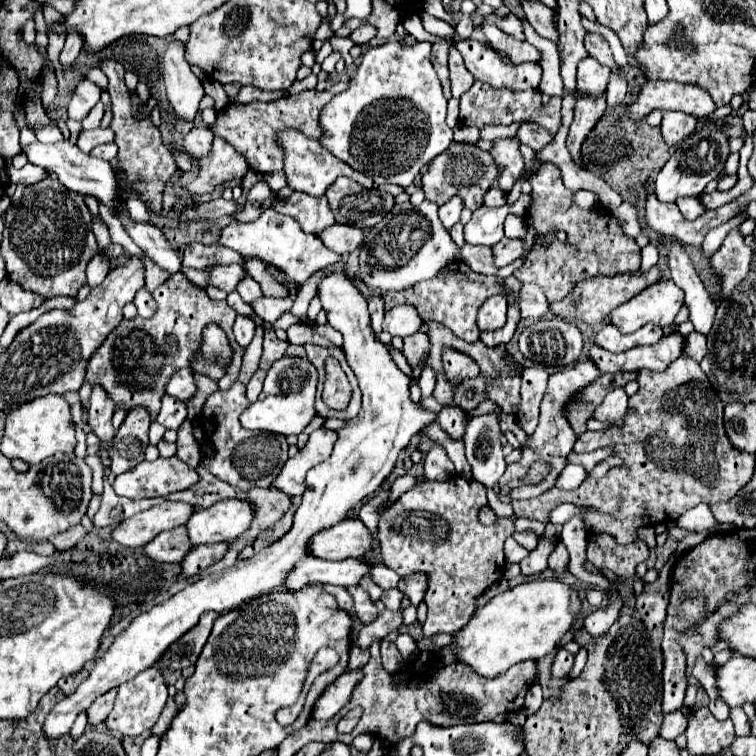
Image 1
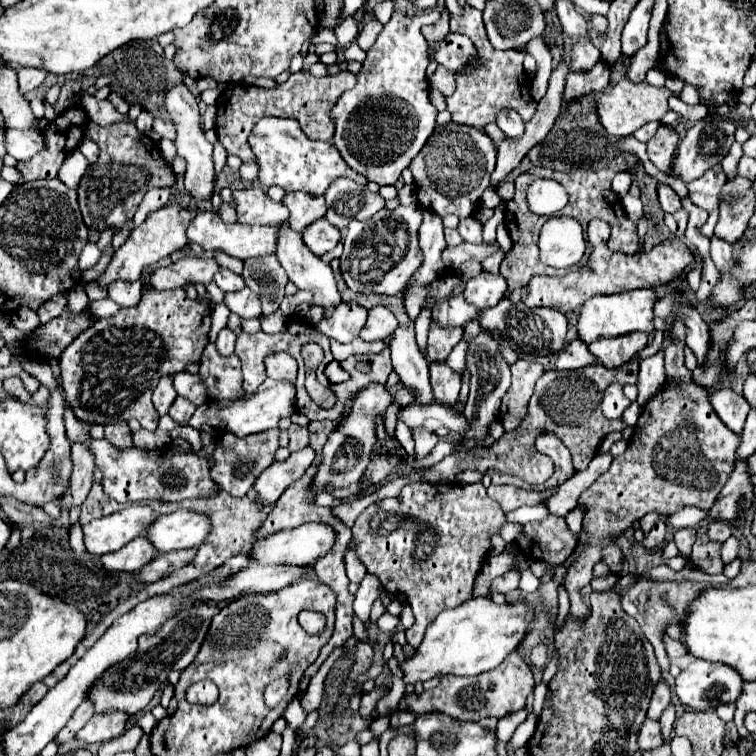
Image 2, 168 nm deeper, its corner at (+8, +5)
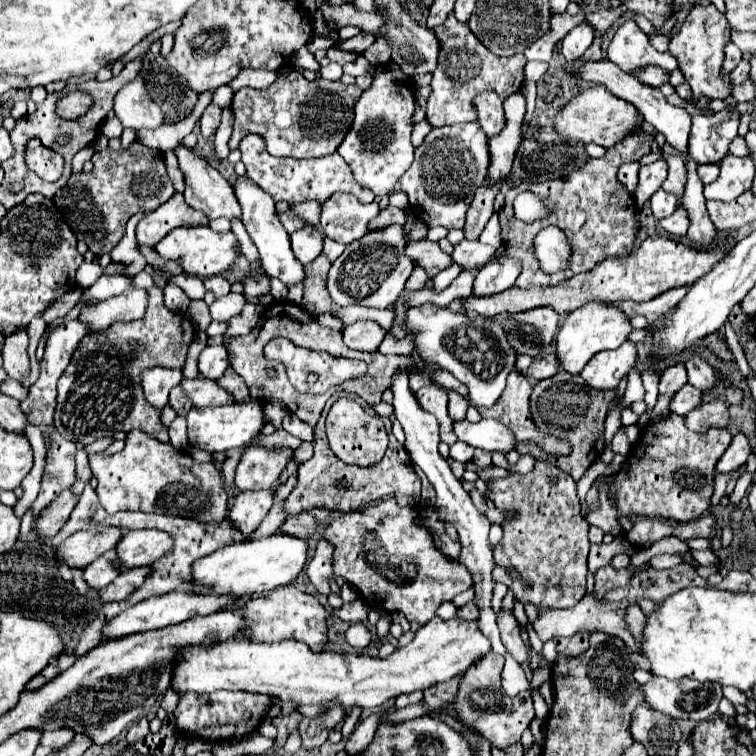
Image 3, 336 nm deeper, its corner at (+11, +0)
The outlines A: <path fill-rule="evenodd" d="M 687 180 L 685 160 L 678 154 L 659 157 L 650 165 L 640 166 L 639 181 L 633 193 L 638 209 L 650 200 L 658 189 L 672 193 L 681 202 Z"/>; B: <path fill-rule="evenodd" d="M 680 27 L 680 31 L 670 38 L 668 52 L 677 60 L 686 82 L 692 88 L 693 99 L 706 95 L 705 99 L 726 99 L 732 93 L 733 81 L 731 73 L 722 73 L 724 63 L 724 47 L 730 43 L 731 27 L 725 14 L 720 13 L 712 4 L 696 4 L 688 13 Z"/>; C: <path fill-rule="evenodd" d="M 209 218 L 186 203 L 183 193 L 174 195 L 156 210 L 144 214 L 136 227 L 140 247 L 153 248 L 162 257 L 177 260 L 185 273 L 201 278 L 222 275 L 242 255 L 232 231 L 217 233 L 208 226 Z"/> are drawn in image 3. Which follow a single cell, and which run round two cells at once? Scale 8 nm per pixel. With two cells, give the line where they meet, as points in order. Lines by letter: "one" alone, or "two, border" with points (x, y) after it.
A: two, border (664, 157), (667, 162), (668, 171), (661, 184), (662, 187)
B: one
C: two, border (207, 226), (205, 224), (198, 224), (176, 227), (162, 238), (154, 248)

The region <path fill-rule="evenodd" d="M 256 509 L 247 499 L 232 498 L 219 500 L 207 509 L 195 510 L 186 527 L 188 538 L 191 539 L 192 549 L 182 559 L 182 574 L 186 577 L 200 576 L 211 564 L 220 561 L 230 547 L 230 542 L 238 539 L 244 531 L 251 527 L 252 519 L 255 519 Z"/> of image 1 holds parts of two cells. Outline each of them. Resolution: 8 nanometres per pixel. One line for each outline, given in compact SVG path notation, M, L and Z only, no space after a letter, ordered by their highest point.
M247 499L219 500L207 509L195 510L186 527L192 546L232 542L251 527L256 509Z
M230 542L192 546L182 559L182 574L186 577L200 576L211 564L220 561L230 547Z

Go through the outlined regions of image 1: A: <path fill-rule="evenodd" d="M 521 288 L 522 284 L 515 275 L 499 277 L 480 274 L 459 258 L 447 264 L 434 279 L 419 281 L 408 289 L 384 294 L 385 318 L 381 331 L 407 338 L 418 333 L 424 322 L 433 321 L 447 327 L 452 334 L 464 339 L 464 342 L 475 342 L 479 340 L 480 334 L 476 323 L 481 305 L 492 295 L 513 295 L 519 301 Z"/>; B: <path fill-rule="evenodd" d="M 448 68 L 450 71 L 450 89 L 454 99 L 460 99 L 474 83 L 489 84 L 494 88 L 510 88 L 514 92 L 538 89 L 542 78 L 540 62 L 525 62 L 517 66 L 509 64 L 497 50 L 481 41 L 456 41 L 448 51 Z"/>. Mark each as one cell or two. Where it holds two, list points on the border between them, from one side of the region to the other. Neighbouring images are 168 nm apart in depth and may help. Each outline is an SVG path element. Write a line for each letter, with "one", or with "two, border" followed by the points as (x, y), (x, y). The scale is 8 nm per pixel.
A: two, border (385, 311), (396, 304), (409, 303), (415, 307), (415, 310), (424, 321)
B: two, border (452, 47), (458, 51), (462, 57), (463, 65), (477, 82)

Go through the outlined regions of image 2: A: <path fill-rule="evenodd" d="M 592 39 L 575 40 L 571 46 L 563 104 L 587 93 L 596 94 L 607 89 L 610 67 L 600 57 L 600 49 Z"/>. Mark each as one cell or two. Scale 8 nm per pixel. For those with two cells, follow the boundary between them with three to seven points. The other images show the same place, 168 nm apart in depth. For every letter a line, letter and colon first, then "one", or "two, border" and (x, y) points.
A: two, border (599, 56), (590, 69), (585, 71), (570, 70)

